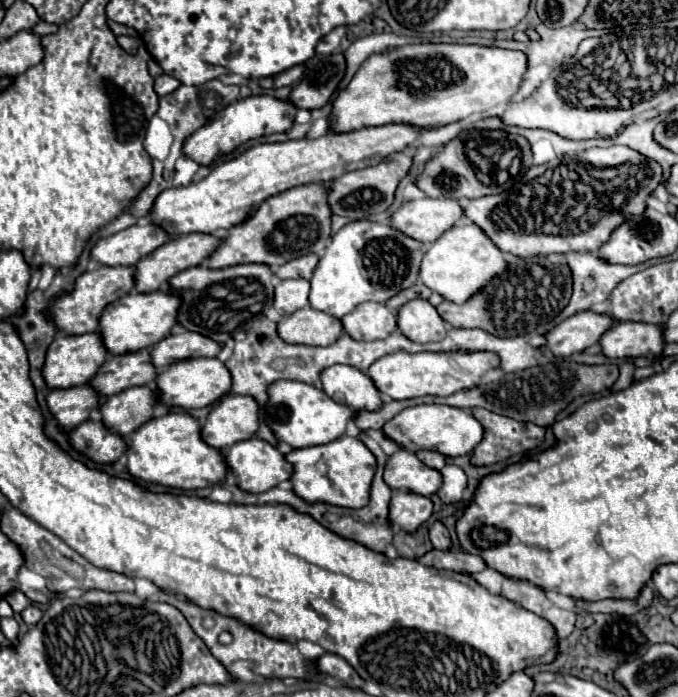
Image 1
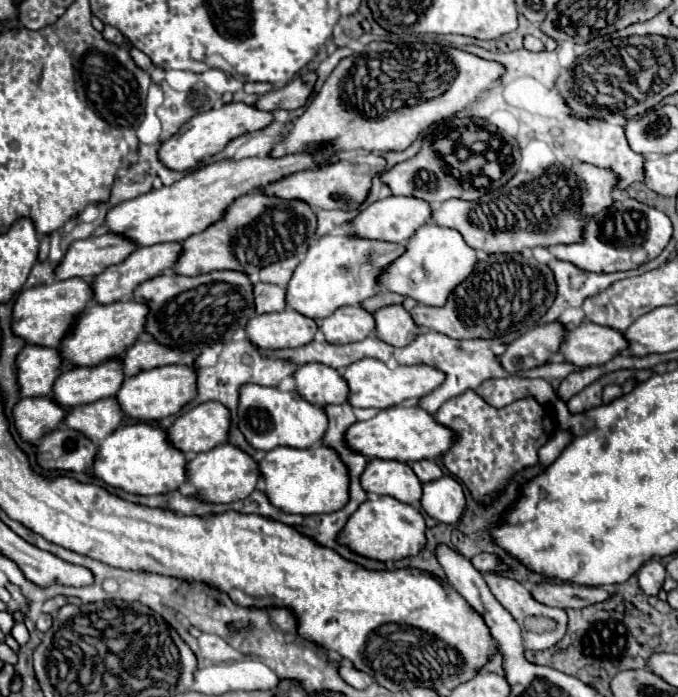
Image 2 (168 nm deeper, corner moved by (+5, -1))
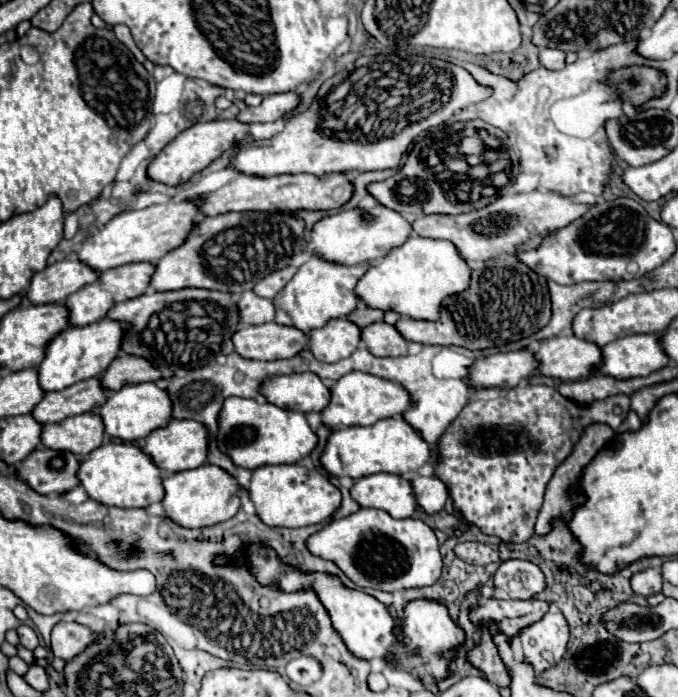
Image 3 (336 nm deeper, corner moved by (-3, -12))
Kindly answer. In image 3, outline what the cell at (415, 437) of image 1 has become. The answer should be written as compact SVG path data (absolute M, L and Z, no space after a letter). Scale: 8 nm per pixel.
M402 416L384 418L372 426L340 428L330 434L328 446L322 454L324 470L338 478L344 478L344 476L362 478L362 476L370 476L376 472L410 474L410 472L418 472L428 462L430 462L428 442Z

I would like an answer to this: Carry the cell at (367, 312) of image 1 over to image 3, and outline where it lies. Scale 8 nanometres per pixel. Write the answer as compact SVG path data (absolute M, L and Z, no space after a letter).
M348 318L330 320L324 328L316 328L310 332L310 350L318 360L324 360L324 362L336 362L336 360L348 358L360 344L362 344L362 330Z

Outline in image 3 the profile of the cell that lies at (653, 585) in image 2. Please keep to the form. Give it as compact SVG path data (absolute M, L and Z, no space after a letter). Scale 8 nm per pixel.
M650 568L632 576L632 590L640 596L654 596L662 592L662 582L662 572Z

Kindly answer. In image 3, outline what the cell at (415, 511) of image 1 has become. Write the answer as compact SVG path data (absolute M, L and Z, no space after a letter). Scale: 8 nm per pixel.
M360 508L352 516L332 520L308 538L308 550L338 564L356 586L388 592L434 584L442 568L438 540L430 526L416 518L396 520L376 508Z

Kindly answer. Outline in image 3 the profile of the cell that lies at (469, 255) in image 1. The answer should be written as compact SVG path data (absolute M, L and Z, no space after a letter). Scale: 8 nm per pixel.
M412 234L400 248L394 248L360 278L356 294L370 308L380 308L384 312L394 310L416 320L438 320L442 300L464 292L470 284L470 274L472 268L452 242Z

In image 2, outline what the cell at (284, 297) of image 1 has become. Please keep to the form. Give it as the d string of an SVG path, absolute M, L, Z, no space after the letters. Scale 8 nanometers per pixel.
M256 283L254 285L254 305L256 313L272 313L272 311L284 311L286 309L286 291L278 285L268 283Z

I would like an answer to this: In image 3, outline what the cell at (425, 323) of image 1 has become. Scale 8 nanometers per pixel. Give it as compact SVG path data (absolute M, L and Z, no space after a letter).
M382 322L370 324L362 328L362 340L366 348L374 356L406 356L408 354L408 340L398 332L396 326Z

